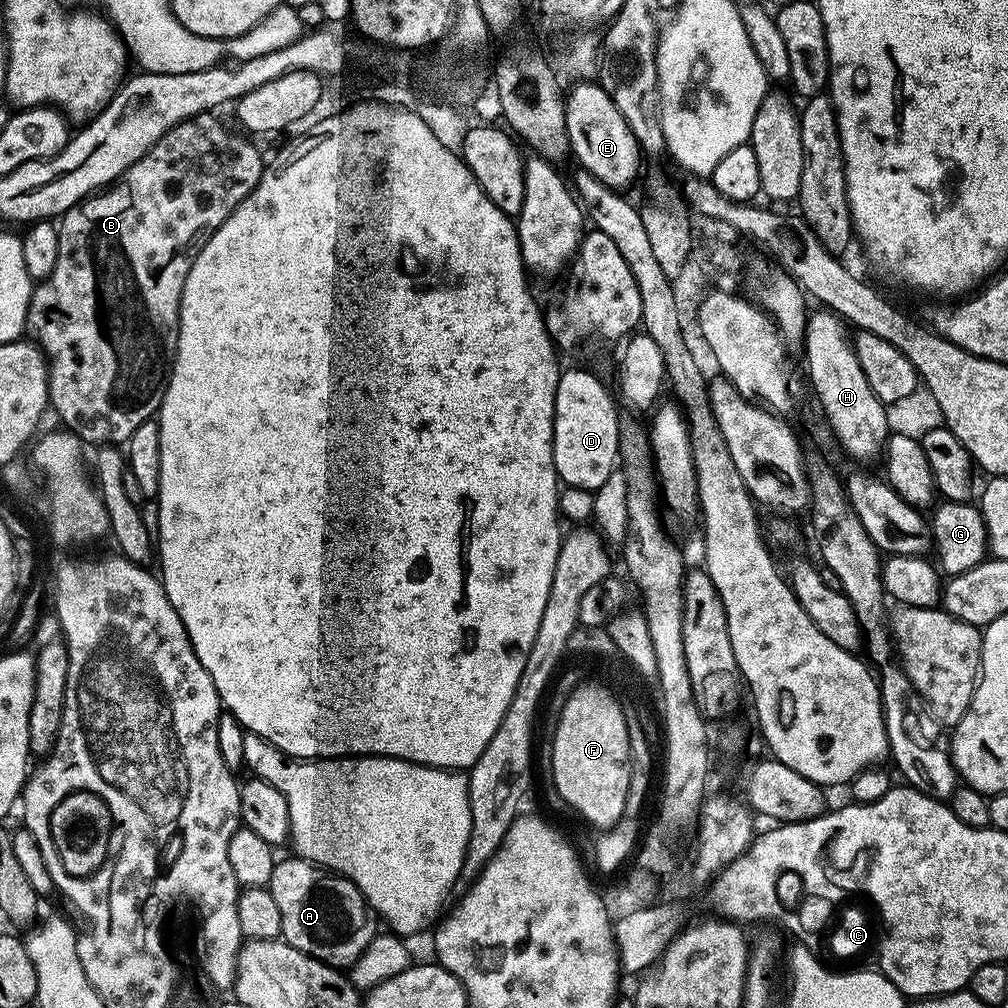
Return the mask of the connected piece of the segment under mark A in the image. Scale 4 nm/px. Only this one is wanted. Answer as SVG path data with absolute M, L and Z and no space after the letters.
M291 858L277 859L266 885L274 898L280 915L280 936L294 950L302 950L315 960L331 964L337 970L347 970L356 962L374 935L373 913L362 898L357 904L352 901L353 893L344 889L345 877L333 874L310 860Z

